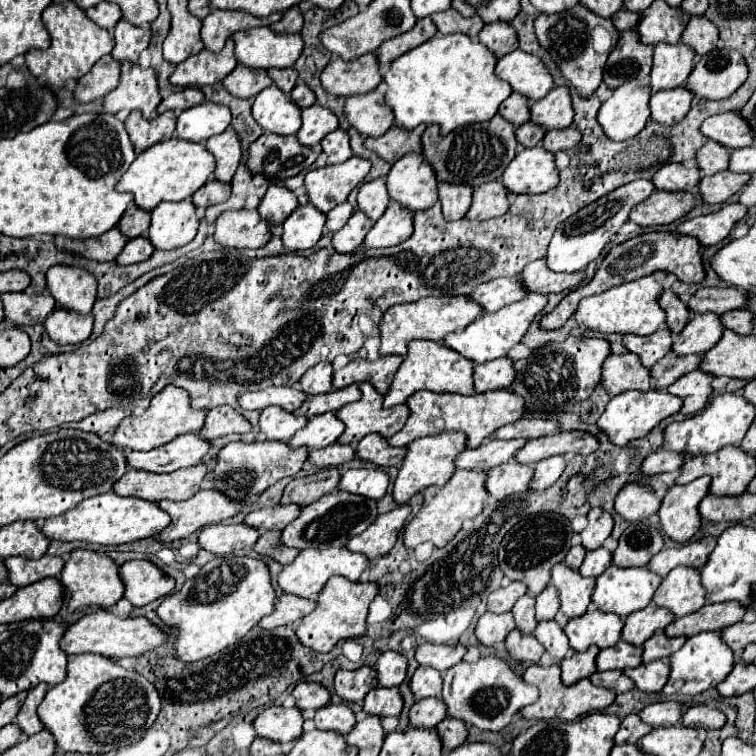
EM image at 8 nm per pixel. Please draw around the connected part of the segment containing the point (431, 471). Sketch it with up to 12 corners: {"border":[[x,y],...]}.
{"border":[[442,431],[408,445],[392,489],[404,505],[452,477],[460,431]]}

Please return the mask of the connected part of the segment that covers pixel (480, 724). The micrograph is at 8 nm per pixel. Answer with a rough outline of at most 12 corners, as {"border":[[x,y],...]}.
{"border":[[496,655],[444,675],[448,717],[500,731],[538,689]]}

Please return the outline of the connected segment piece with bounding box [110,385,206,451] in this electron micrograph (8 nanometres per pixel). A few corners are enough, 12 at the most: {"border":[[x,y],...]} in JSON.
{"border":[[168,385],[140,415],[118,423],[110,443],[150,451],[196,433],[194,411],[184,389]]}

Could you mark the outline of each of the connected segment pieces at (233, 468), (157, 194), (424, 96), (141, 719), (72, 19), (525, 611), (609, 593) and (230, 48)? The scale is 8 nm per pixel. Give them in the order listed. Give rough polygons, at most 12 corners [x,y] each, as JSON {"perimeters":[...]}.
{"perimeters":[[[228,443],[202,489],[254,501],[294,477],[308,451]],[[172,137],[138,153],[116,189],[152,211],[214,175],[204,143]],[[462,33],[384,73],[396,125],[490,121],[512,87]],[[100,655],[68,657],[38,719],[66,753],[140,741],[156,687]],[[74,3],[42,13],[52,45],[26,67],[50,89],[80,79],[108,55],[114,37]],[[520,597],[512,609],[516,627],[532,633],[538,625],[534,597]],[[610,565],[594,587],[598,609],[644,609],[662,577],[648,567]],[[234,41],[220,53],[202,49],[170,75],[180,87],[204,87],[238,65]]]}

